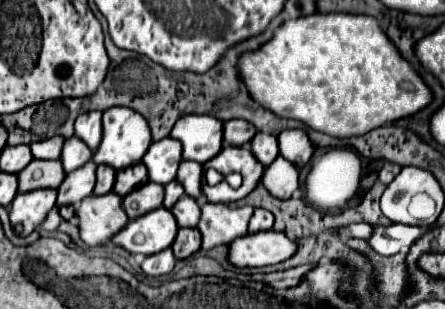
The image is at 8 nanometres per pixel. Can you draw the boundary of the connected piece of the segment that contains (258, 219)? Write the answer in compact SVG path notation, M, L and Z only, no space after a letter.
M255 209L251 223L249 223L249 233L257 231L269 231L273 227L273 213L267 209Z

